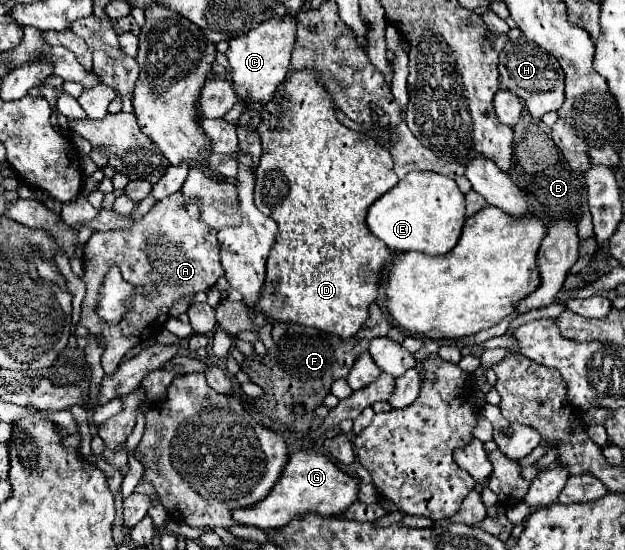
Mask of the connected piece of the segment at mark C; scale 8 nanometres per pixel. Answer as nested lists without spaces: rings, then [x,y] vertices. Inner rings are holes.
[[[284,17],[264,21],[248,35],[228,41],[230,47],[226,51],[226,57],[232,69],[232,87],[246,105],[252,103],[266,105],[276,87],[284,81],[286,73],[290,71],[290,51],[294,45],[294,33],[296,33],[296,21],[292,17]]]

